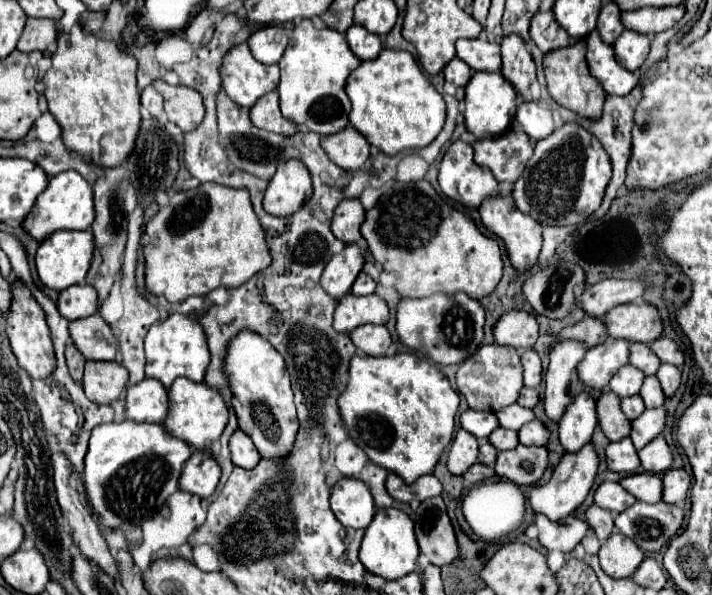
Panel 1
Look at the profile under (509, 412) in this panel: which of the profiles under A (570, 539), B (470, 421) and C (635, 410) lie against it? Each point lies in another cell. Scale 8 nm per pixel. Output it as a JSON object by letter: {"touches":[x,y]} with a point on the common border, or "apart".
{"A":"apart","B":{"touches":[497,419]},"C":"apart"}

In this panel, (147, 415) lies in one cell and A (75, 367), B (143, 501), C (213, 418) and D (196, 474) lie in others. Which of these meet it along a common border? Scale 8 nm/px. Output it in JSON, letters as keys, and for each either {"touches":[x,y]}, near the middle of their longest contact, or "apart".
{"A":"apart","B":{"touches":[142,422]},"C":{"touches":[167,406]},"D":"apart"}

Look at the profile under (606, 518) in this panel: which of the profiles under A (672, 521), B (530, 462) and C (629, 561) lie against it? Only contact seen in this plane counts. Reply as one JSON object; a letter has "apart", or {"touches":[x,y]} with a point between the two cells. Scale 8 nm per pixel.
{"A":{"touches":[614,522]},"B":"apart","C":{"touches":[608,537]}}

